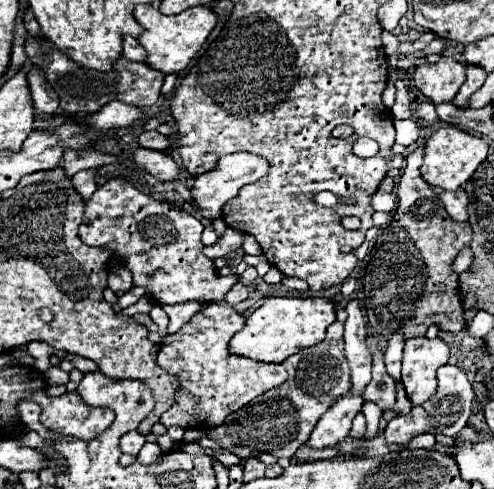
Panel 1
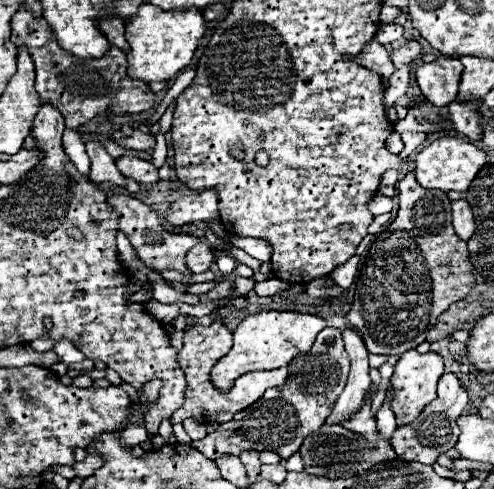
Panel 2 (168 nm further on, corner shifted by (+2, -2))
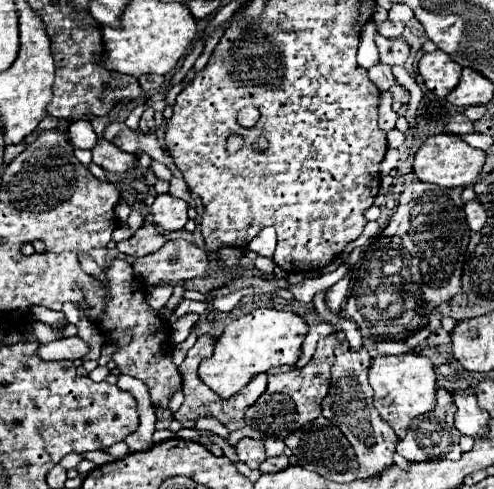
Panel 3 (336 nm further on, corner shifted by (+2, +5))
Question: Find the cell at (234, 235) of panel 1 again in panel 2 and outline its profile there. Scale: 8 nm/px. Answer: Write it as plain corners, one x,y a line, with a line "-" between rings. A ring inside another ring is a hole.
198,242
188,254
186,254
186,266
192,274
198,274
198,272
206,272
214,262
214,254
212,254
212,248
204,242

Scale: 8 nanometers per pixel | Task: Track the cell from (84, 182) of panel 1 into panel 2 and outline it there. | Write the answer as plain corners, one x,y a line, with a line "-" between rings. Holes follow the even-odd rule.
90,136
86,140
86,152
90,156
92,162
92,170
90,170
90,180
94,184
102,184
102,182
112,182
120,188
126,188
126,178
118,172
114,158
106,152
106,148
94,138

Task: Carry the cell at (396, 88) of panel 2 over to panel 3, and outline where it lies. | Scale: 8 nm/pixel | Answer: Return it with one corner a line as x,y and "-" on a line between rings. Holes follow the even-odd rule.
384,91
380,95
380,105
378,105
378,123
380,123
380,129
384,129
384,131
394,129
396,119
398,119
398,113
392,111
392,93

